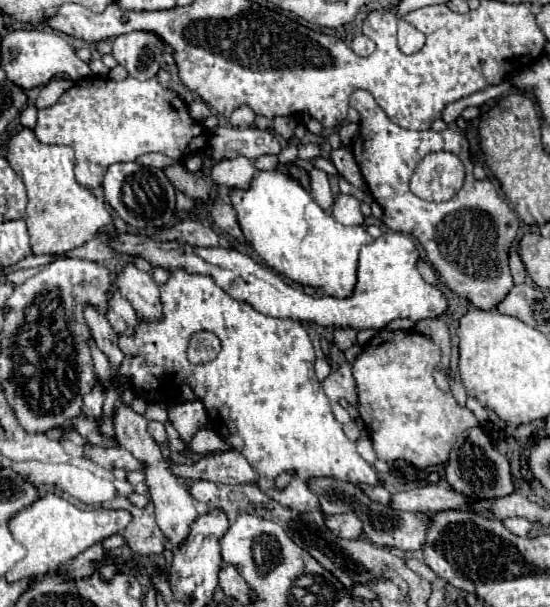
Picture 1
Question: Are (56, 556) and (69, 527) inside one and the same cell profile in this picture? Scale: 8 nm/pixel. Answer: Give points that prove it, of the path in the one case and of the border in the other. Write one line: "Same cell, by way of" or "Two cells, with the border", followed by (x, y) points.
Same cell, by way of (66, 541)

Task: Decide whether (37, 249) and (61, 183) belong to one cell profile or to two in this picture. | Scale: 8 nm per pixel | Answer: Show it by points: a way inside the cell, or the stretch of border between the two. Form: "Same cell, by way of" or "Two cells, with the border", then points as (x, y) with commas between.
Same cell, by way of (54, 231), (52, 209)

